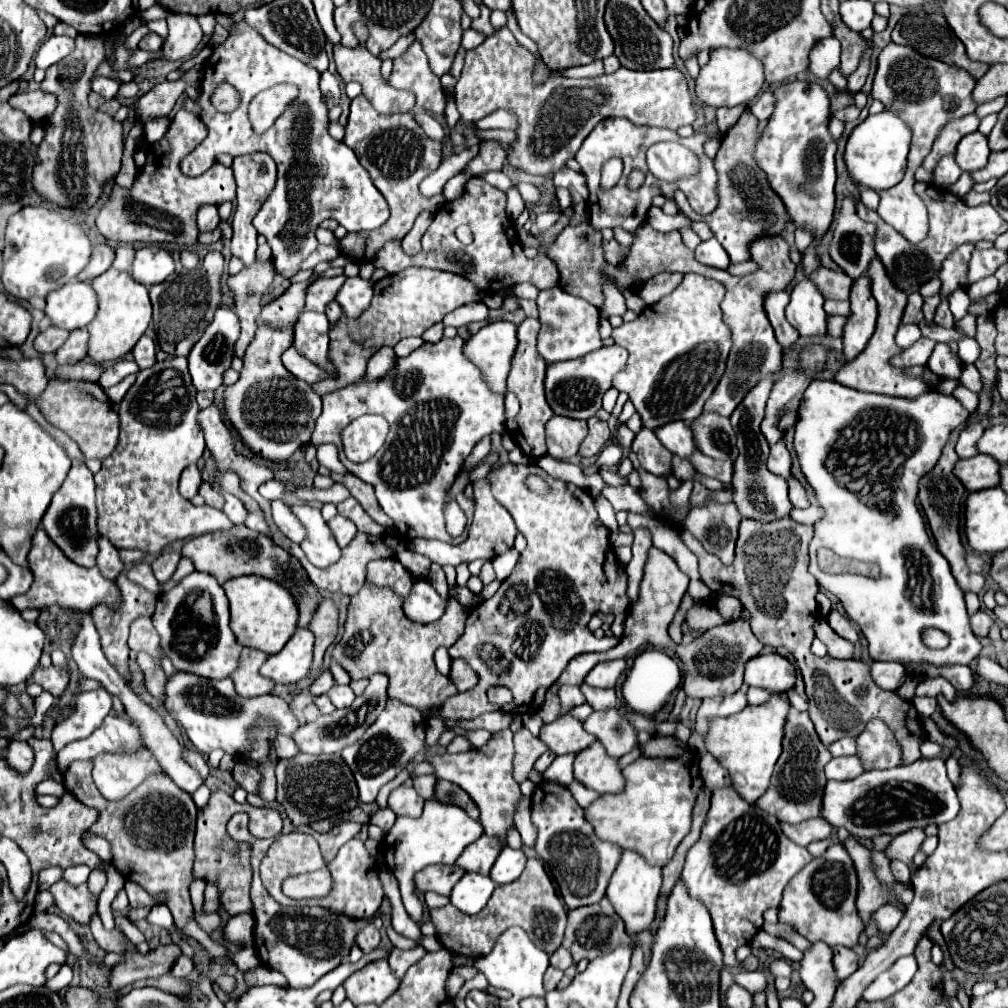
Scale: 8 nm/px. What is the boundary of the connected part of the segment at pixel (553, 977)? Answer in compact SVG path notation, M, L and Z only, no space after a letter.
M547 968L547 972L545 972L545 988L549 988L549 990L553 990L553 988L557 988L557 984L559 984L559 980L563 978L563 972L561 970L557 970L557 968Z

